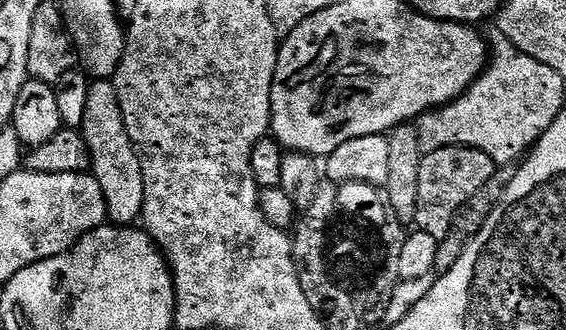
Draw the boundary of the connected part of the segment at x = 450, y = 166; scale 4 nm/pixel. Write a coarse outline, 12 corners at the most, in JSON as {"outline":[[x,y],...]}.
{"outline":[[447,146],[418,170],[416,230],[437,240],[496,174],[481,150]]}

